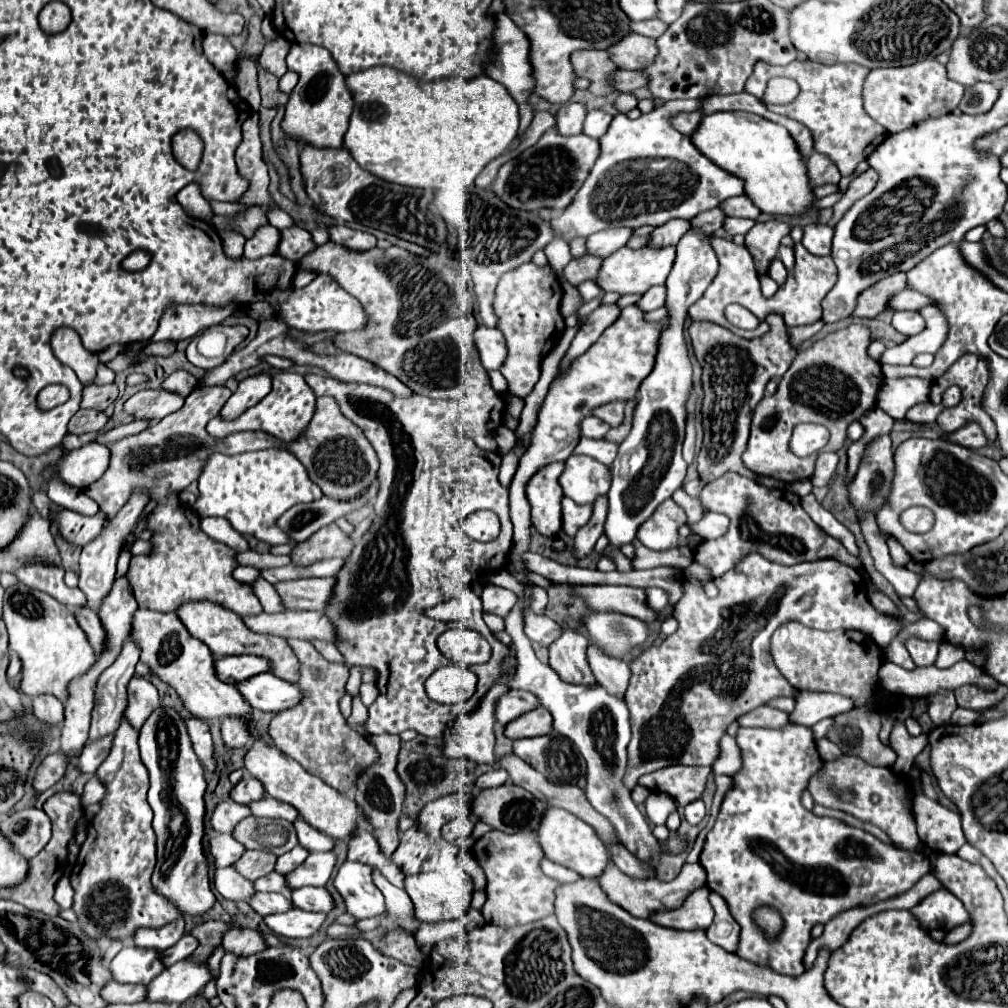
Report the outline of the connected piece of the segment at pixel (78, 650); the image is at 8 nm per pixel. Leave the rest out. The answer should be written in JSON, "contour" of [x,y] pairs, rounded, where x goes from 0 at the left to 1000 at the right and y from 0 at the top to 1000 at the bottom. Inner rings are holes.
{"contour":[[[17,579],[5,585],[3,615],[9,625],[9,643],[21,653],[21,687],[31,692],[51,688],[59,696],[68,692],[68,677],[82,671],[94,659],[94,647],[86,635],[86,629],[74,615],[74,609],[66,601],[61,601],[49,589],[29,585],[25,579]]]}

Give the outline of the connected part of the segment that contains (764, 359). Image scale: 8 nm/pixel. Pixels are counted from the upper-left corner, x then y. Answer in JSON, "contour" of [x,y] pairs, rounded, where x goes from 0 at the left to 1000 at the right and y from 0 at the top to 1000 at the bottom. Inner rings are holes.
{"contour":[[[771,312],[761,313],[761,321],[765,329],[759,335],[739,337],[727,333],[717,323],[705,319],[688,319],[684,323],[684,333],[689,345],[689,353],[697,363],[697,444],[691,452],[691,468],[697,478],[705,478],[719,468],[731,468],[741,474],[751,474],[749,468],[741,466],[735,458],[735,450],[739,448],[743,435],[743,421],[751,399],[757,395],[759,383],[765,375],[775,375],[787,355],[791,353],[791,345],[783,337],[783,329],[777,321],[777,315]]]}

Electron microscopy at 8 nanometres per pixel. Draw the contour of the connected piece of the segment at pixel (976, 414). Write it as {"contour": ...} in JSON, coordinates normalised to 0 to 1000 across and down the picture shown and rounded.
{"contour":[[[963,351],[951,355],[936,373],[932,373],[932,375],[924,381],[922,397],[926,397],[928,401],[932,401],[932,399],[934,399],[934,391],[936,391],[941,383],[945,383],[945,381],[949,381],[949,383],[953,385],[953,399],[951,399],[947,405],[938,405],[938,407],[932,411],[932,415],[930,415],[930,421],[934,423],[936,429],[945,429],[945,427],[953,425],[955,421],[959,421],[961,417],[967,417],[967,419],[975,425],[975,429],[977,429],[977,433],[979,433],[979,440],[985,442],[985,440],[989,438],[987,419],[983,417],[983,413],[981,413],[977,407],[973,407],[973,405],[975,405],[975,403],[973,403],[975,387],[977,387],[977,383],[979,383],[979,365],[977,365],[977,357],[971,355],[971,353],[963,353]]]}

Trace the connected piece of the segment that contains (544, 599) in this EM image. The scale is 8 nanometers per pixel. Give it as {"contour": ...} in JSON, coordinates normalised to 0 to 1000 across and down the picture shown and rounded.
{"contour":[[[529,581],[528,598],[526,604],[531,609],[540,609],[544,598],[544,590],[541,584],[535,581]]]}

